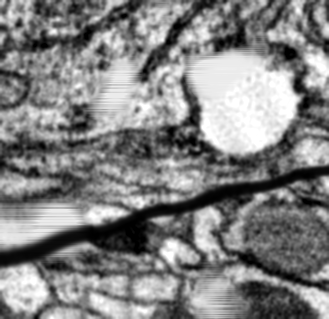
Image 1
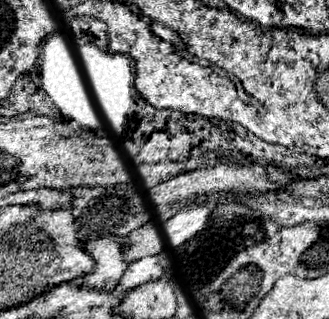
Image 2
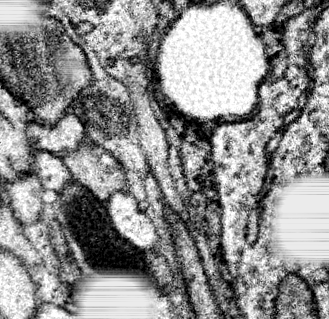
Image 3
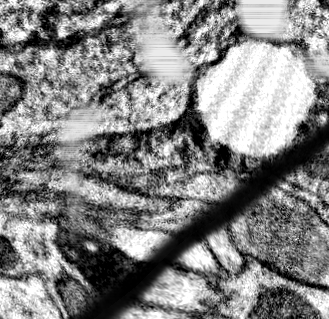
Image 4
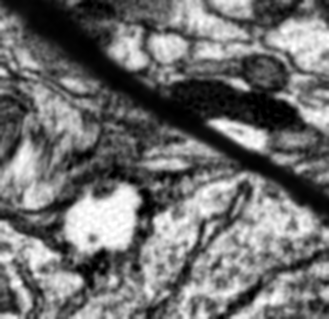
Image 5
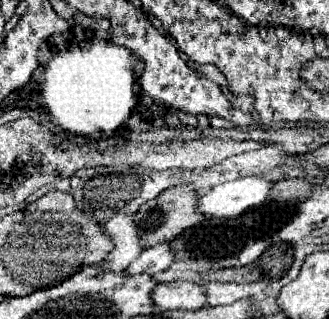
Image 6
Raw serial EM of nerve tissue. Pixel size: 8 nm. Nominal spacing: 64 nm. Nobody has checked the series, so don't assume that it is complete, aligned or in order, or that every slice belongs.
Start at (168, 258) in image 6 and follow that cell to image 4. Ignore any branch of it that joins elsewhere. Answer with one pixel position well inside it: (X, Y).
(198, 256)

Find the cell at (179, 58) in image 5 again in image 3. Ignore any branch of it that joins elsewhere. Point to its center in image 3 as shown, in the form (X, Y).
(24, 193)

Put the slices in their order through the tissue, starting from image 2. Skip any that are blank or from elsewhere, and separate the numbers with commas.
2, 4, 3, 1, 6, 5

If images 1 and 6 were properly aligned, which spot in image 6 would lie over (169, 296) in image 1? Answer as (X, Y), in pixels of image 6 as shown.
(156, 307)

